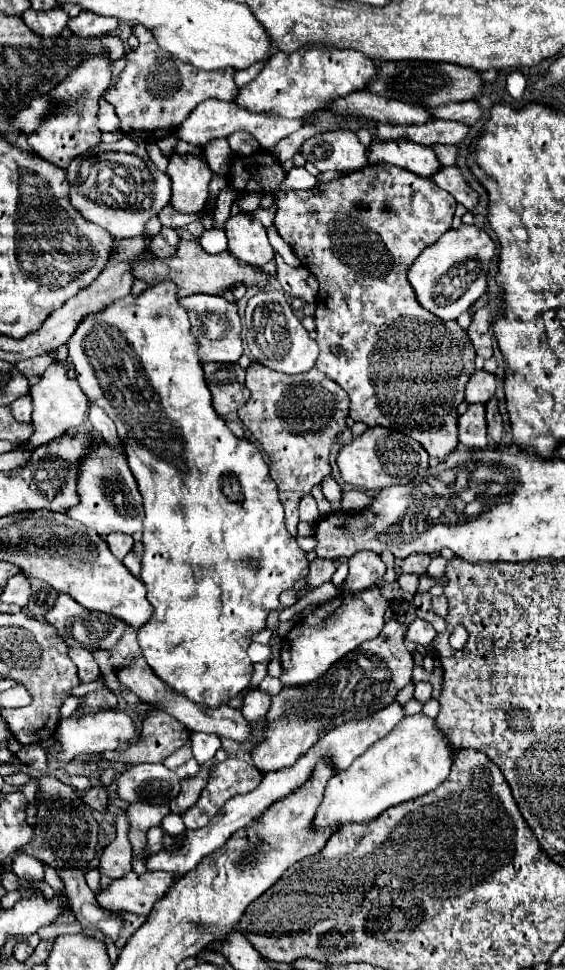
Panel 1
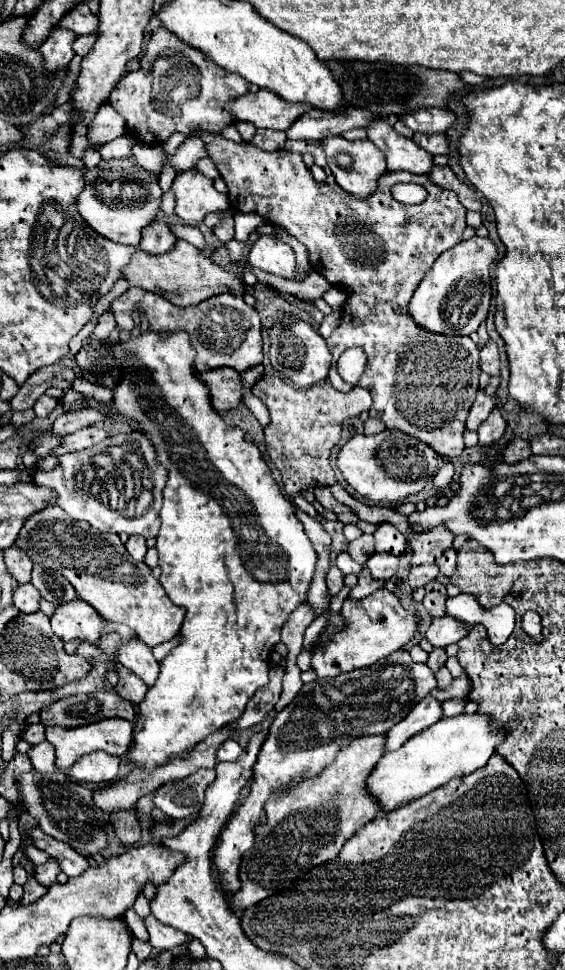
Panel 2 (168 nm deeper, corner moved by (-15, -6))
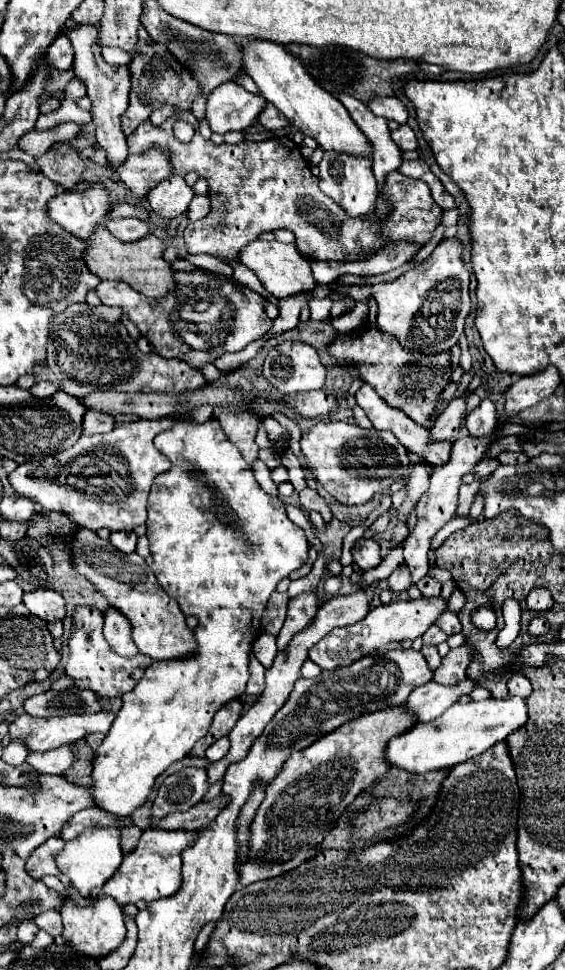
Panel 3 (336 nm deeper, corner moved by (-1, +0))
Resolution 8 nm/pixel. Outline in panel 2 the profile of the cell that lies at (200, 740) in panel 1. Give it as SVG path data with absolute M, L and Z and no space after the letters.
M226 740L220 748L218 748L218 762L234 762L240 756L242 748L238 746L236 740Z

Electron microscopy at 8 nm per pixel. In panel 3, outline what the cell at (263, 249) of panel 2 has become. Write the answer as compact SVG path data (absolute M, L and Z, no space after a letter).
M254 240L238 252L238 260L258 276L262 286L272 296L282 298L282 296L292 296L292 294L300 294L300 292L310 292L316 288L316 280L312 278L312 270L310 270L310 260L302 258L294 244L280 244L276 240L272 240L272 242Z

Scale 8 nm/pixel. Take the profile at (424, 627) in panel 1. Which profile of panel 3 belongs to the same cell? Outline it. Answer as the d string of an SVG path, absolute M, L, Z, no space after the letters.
M446 610L444 614L440 614L434 624L436 624L440 630L444 630L446 634L458 634L458 632L462 630L458 616L456 616L454 612L448 612L448 610Z

